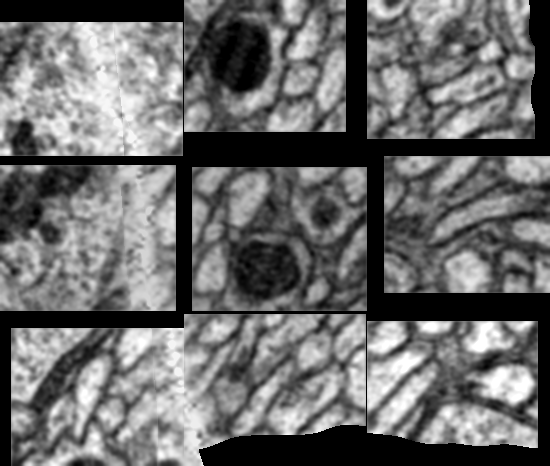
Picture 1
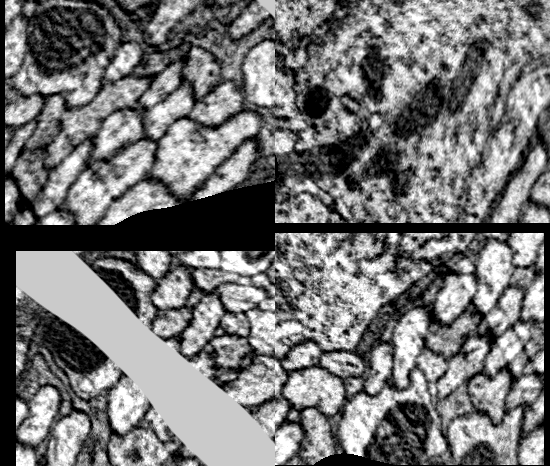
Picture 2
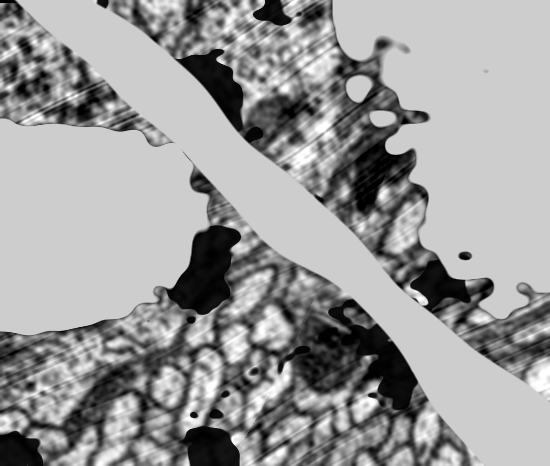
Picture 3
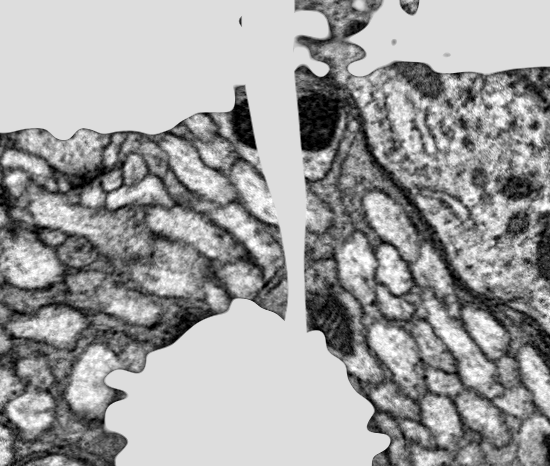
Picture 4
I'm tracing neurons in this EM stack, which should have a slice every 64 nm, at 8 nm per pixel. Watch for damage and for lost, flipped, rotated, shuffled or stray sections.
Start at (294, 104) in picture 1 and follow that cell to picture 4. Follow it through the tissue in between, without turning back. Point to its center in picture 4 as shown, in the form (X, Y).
(259, 199)

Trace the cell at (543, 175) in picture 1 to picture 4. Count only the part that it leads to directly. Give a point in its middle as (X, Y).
(26, 264)

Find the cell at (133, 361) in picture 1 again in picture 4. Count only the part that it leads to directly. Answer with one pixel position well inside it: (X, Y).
(485, 331)

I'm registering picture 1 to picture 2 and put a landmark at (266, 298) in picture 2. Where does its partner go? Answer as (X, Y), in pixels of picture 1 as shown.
(397, 52)

